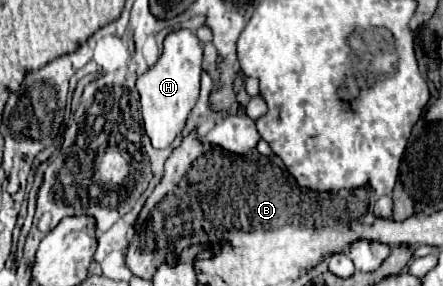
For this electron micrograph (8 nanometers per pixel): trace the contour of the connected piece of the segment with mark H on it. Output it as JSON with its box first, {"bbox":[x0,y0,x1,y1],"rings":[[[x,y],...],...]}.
{"bbox":[137,28,203,148],"rings":[[[179,28],[165,36],[161,58],[143,76],[139,76],[137,90],[141,96],[143,124],[155,148],[167,148],[181,134],[187,116],[191,114],[199,96],[201,60],[203,60],[203,46],[195,36],[195,32]]]}

